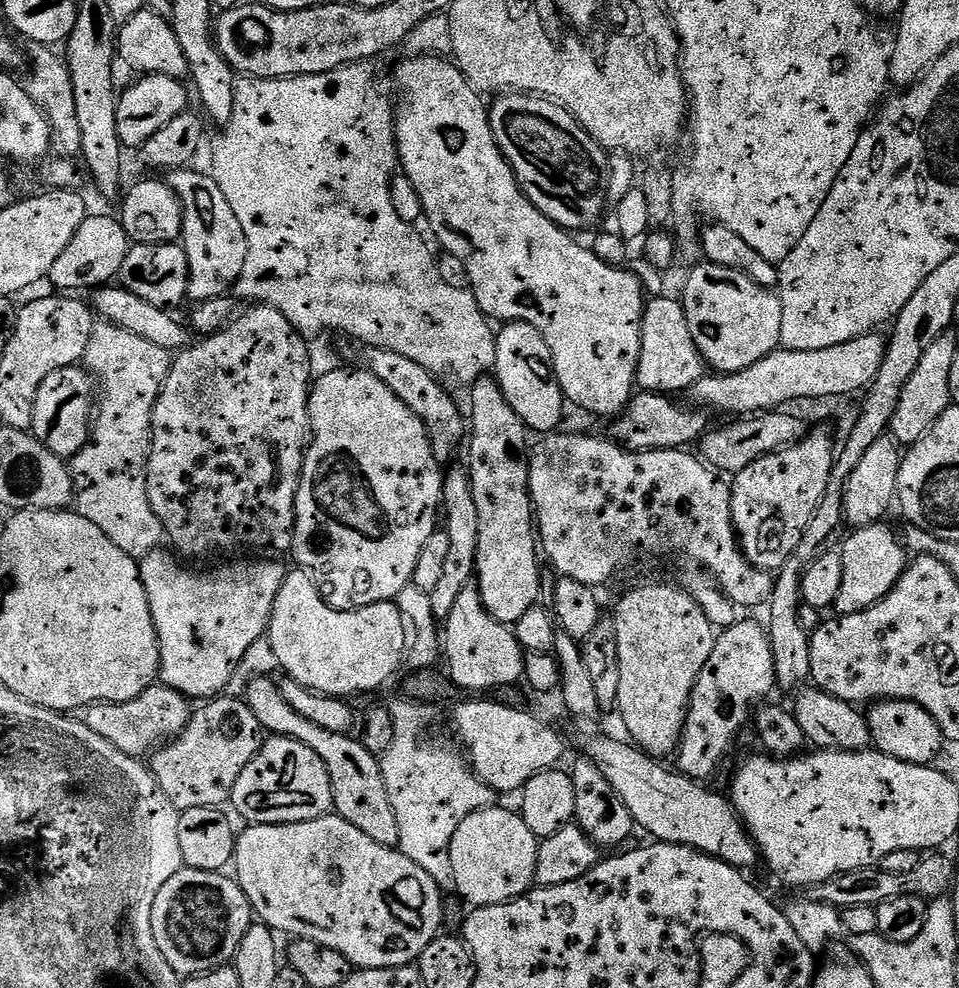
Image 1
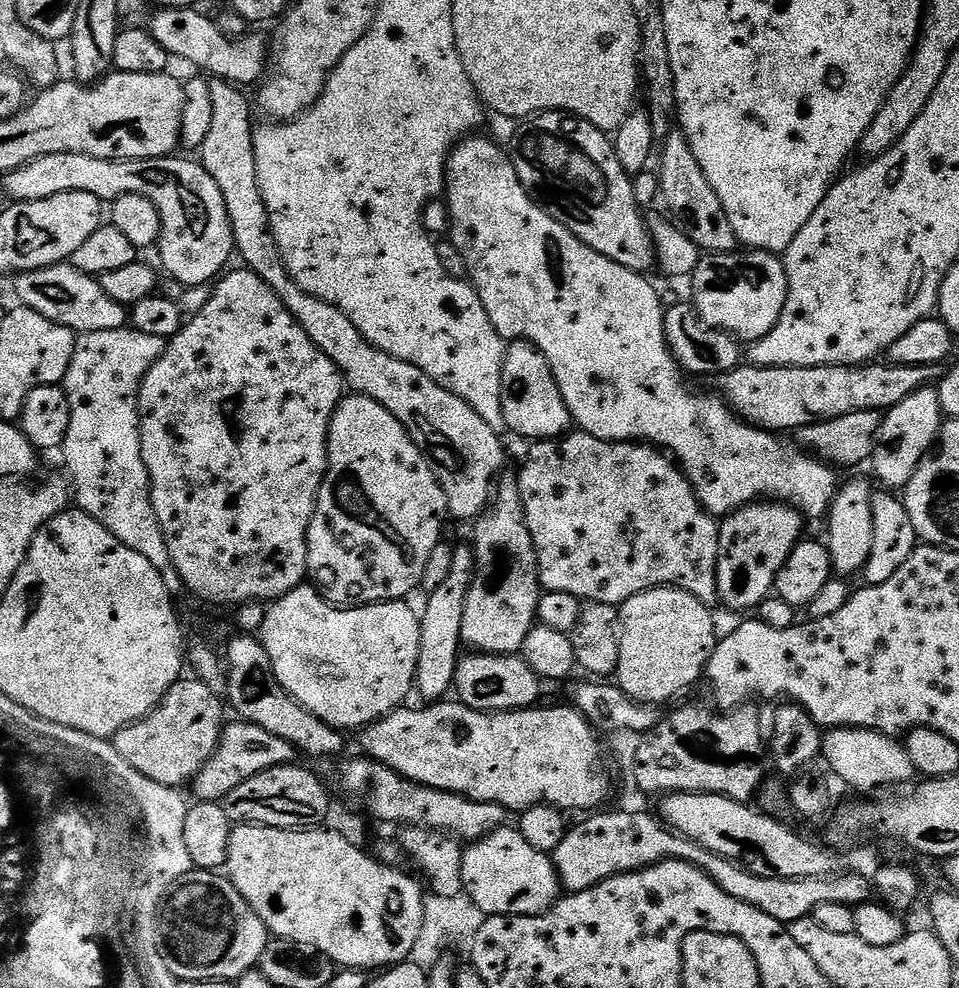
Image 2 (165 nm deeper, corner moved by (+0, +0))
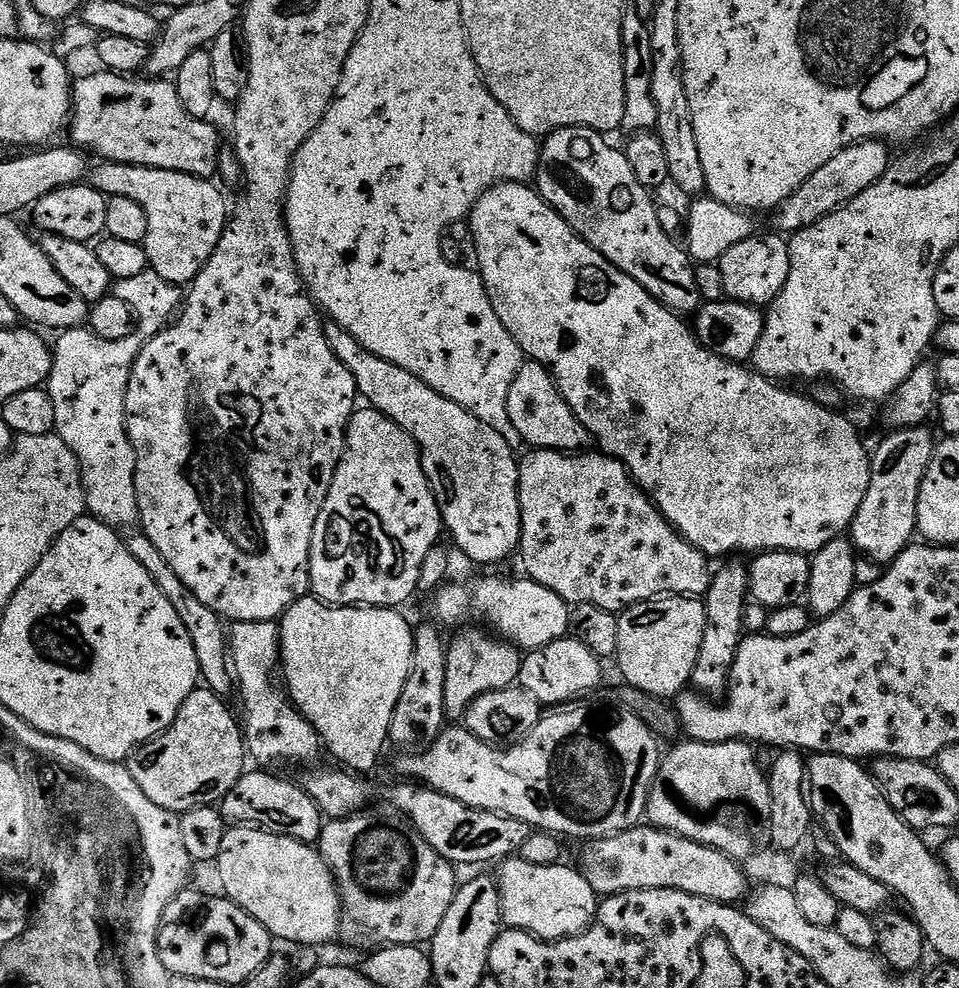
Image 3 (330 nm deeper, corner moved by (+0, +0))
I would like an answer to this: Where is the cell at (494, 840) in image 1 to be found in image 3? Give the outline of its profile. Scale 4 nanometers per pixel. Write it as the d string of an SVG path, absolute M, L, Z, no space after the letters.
M509 858L499 865L500 873L495 873L494 879L500 891L500 918L505 929L516 928L519 932L528 932L537 940L565 940L592 927L598 907L597 894L590 882L586 882L583 872L575 867L567 868L566 864L534 866L534 862Z

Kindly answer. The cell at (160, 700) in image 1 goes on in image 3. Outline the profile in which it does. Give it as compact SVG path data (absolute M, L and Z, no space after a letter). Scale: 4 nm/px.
M198 686L182 702L178 710L178 718L161 736L155 736L150 742L141 744L126 761L128 773L142 786L142 794L150 798L162 810L183 814L195 808L216 806L223 801L224 796L232 789L246 771L246 741L242 731L241 721L228 709L225 697L219 692L213 692L207 686Z

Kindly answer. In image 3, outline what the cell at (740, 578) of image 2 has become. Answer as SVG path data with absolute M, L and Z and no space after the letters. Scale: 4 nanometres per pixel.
M743 563L728 564L720 573L717 571L713 575L712 584L703 597L708 621L702 634L702 650L698 650L698 662L694 662L691 683L695 691L709 698L723 697L728 691L728 676L732 673L736 651L746 635L743 628L743 610L749 600L748 570Z

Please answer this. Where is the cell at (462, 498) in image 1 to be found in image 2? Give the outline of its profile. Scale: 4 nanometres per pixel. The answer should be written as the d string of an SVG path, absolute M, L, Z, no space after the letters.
M454 547L454 562L450 565L450 575L438 590L427 593L428 601L420 616L420 649L416 663L415 691L420 691L421 701L440 702L447 692L451 693L456 678L456 663L462 655L462 614L466 610L466 598L476 575L476 554L471 547Z

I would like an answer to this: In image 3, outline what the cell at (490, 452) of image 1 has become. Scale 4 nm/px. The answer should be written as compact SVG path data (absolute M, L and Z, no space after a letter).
M468 626L457 631L453 635L457 636L450 640L447 645L444 714L452 722L459 721L463 717L464 711L475 700L482 698L482 694L490 694L494 690L511 688L520 679L521 649L499 635L493 634L491 631L488 631L489 633L483 632L480 628L483 627Z

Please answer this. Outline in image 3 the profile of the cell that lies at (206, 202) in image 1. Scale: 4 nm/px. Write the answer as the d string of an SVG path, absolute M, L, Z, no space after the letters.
M100 162L97 165L90 172L92 187L109 198L134 198L134 202L146 210L148 229L143 245L149 269L171 284L191 285L214 254L230 219L230 204L224 201L215 183L201 180L199 176L137 164Z

